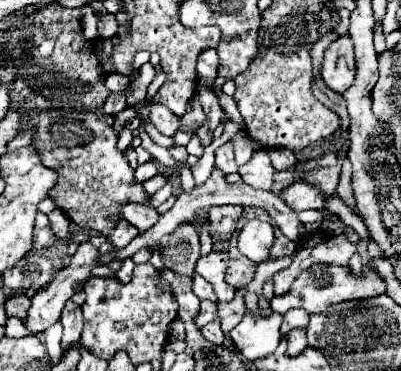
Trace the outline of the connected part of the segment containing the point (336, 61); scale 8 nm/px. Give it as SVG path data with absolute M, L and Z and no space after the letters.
M341 35L337 41L333 41L325 51L323 61L323 81L333 91L343 93L351 87L355 79L355 59L353 59L353 43L349 35Z

